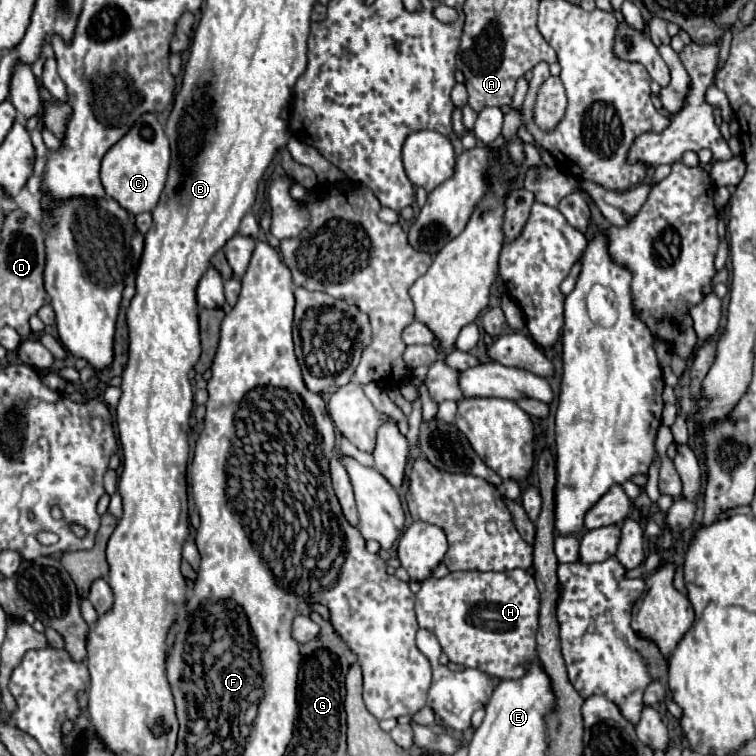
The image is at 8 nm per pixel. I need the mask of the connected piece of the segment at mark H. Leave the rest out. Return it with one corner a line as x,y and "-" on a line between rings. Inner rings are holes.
522,569
504,573
482,571
456,571
442,579
426,579
416,593
418,625
428,629
440,641
442,651
452,663
480,669
498,679
520,679
526,675
530,663
536,659
536,631
538,631
540,591
532,575

